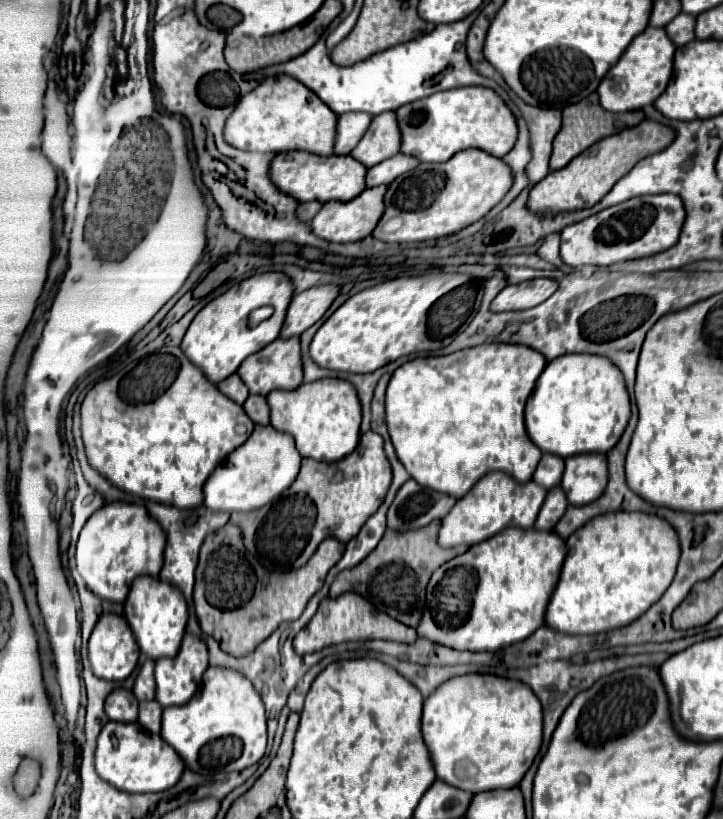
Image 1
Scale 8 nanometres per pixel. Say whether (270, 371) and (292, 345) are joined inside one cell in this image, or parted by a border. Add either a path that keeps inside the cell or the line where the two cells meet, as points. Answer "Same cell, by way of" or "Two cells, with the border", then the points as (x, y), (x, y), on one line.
Same cell, by way of (289, 359)

